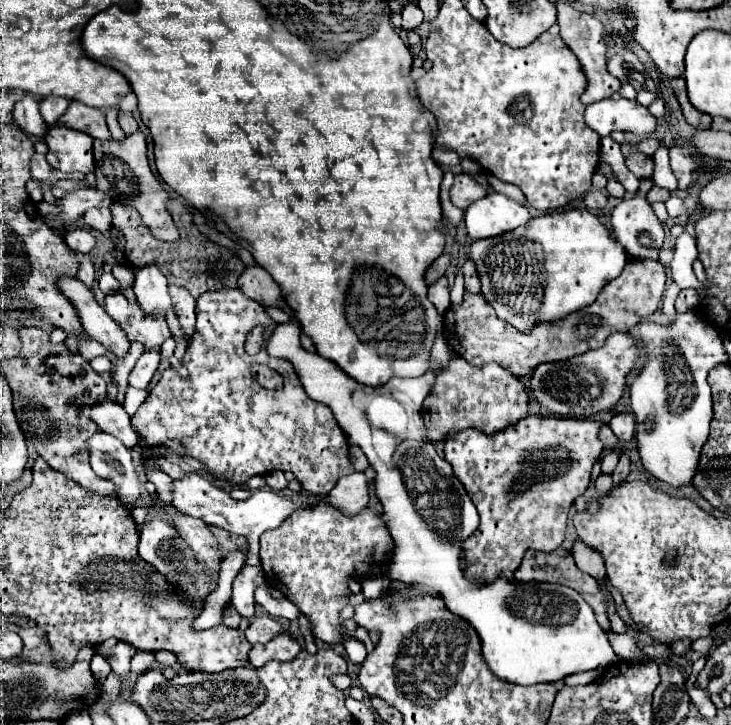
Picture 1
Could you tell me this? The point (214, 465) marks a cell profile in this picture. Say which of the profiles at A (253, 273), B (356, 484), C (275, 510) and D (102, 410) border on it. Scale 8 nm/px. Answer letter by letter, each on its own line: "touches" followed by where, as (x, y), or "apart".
A: touches (251, 297)
B: touches (339, 478)
C: touches (315, 494)
D: touches (135, 429)

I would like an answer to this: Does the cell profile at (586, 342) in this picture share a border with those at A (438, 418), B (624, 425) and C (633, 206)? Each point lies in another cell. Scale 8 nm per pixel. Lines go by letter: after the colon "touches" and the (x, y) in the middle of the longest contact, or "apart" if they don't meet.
A: touches (488, 363)
B: apart
C: touches (642, 258)

